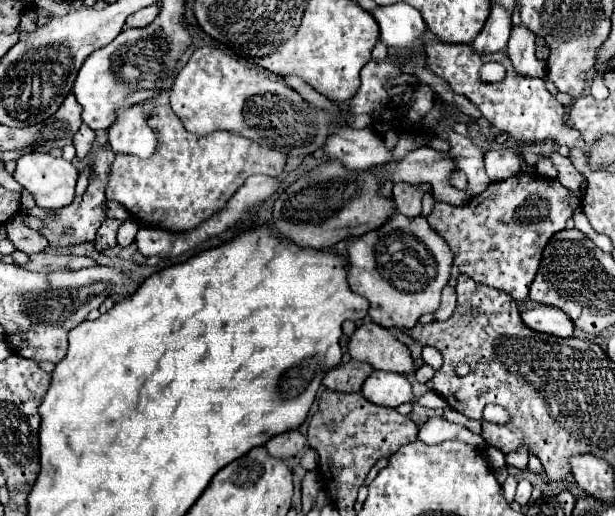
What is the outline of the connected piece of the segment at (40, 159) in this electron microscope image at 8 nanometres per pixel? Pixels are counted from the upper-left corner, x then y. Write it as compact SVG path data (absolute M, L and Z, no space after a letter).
M27 153L19 157L13 173L13 177L35 197L37 205L45 209L61 209L73 201L77 175L79 173L71 161L65 161L63 157L51 157L49 153Z

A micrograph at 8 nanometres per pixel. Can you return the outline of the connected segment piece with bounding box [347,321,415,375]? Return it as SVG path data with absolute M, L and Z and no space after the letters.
M373 321L361 323L349 341L349 355L357 361L365 361L375 369L395 371L407 375L415 371L411 353L405 343L397 341L387 329L375 325Z

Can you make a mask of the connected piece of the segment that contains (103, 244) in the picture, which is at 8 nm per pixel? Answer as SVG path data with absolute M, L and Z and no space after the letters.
M105 219L105 223L99 227L99 233L95 237L95 247L101 251L101 249L107 249L107 247L113 247L117 243L115 235L117 235L117 229L119 229L121 221L117 219Z

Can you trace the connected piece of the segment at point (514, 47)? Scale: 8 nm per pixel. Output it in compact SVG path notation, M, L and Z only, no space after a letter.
M513 27L507 43L507 57L521 77L545 77L545 61L535 57L535 35L527 27Z

